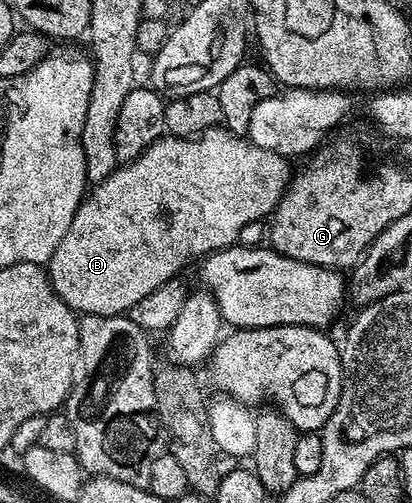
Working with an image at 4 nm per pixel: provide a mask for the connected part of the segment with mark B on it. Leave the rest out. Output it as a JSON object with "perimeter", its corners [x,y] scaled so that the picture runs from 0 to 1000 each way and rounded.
{"perimeter":[[[539,249],[507,252],[490,266],[471,270],[468,276],[420,272],[386,276],[318,324],[286,330],[252,362],[235,366],[201,394],[197,408],[184,416],[184,431],[175,431],[175,447],[165,447],[165,463],[155,463],[155,479],[146,479],[146,487],[136,487],[136,503],[126,503],[121,513],[117,545],[126,575],[192,628],[306,626],[320,614],[320,606],[330,606],[330,598],[359,590],[359,583],[369,583],[369,575],[388,575],[388,567],[398,567],[408,557],[434,553],[444,545],[439,539],[468,515],[488,519],[517,499],[546,499],[549,493],[570,489],[583,471],[583,455],[590,455],[592,447],[663,429],[667,416],[675,414],[675,402],[684,398],[684,386],[704,368],[709,354],[704,328],[709,324],[701,314],[682,310],[680,304],[660,304],[658,298],[631,296],[629,288],[607,284],[602,274],[568,268]]]}

